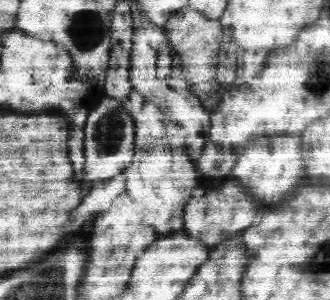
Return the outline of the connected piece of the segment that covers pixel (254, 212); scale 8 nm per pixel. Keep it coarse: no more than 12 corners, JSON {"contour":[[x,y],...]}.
{"contour":[[233,180],[184,208],[184,232],[216,246],[260,216]]}

